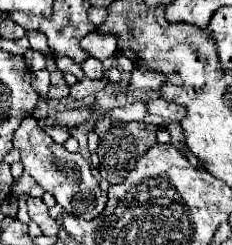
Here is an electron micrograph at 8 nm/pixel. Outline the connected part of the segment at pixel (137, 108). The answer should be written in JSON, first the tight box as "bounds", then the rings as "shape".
{"bounds":[109,102,149,120],"shape":[[[133,102],[129,106],[123,106],[123,108],[115,108],[111,110],[109,114],[113,114],[113,118],[119,118],[119,120],[143,120],[149,112],[147,112],[147,106],[145,102]]]}

